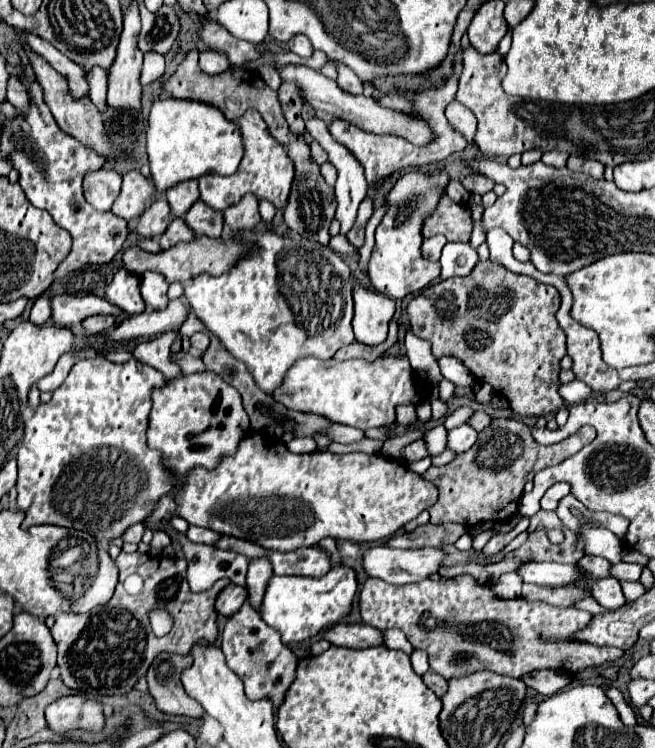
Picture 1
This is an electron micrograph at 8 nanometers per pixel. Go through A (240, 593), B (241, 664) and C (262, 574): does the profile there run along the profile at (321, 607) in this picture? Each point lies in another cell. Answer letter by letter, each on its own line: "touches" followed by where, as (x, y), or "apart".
A: apart
B: touches (274, 629)
C: touches (264, 593)

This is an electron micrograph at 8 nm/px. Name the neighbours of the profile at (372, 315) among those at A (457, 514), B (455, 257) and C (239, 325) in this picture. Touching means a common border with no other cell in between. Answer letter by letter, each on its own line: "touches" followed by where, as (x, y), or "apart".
A: apart
B: apart
C: touches (353, 309)

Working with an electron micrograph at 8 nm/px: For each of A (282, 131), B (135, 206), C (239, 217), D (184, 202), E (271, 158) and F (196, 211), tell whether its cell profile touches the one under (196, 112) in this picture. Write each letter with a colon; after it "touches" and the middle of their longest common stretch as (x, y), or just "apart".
A: touches (206, 103)
B: touches (155, 185)
C: apart
D: touches (178, 184)
E: touches (240, 160)
F: apart

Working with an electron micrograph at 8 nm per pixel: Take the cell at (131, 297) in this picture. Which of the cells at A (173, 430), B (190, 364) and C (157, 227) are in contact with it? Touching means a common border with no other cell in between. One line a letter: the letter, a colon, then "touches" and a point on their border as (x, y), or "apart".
A: apart
B: apart
C: apart

